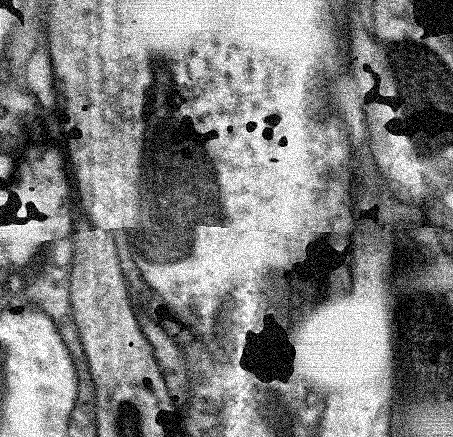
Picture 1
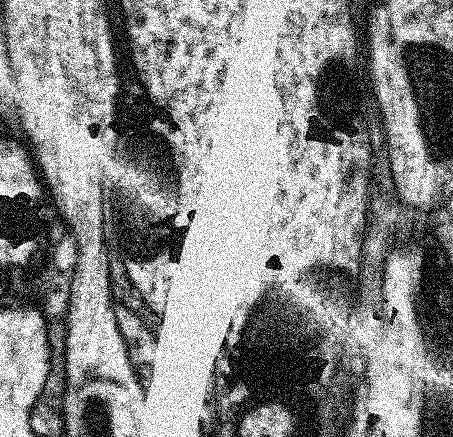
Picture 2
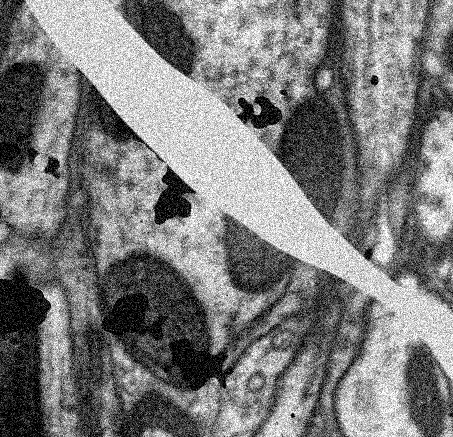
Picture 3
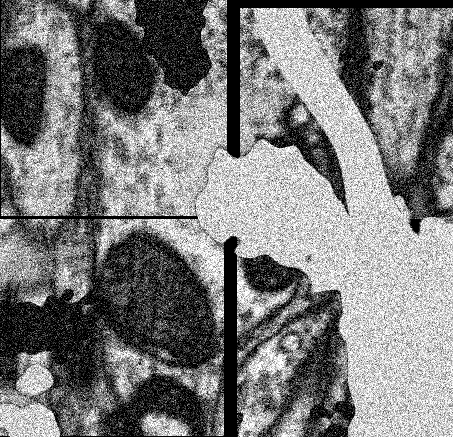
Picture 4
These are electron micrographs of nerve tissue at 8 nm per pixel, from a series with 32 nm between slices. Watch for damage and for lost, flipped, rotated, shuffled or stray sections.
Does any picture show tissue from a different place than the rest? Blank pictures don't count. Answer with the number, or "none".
none

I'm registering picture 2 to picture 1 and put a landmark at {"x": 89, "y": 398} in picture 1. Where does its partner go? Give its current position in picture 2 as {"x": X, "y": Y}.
{"x": 55, "y": 391}

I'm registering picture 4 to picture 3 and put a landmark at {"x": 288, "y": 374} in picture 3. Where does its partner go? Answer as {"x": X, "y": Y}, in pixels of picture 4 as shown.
{"x": 296, "y": 374}

